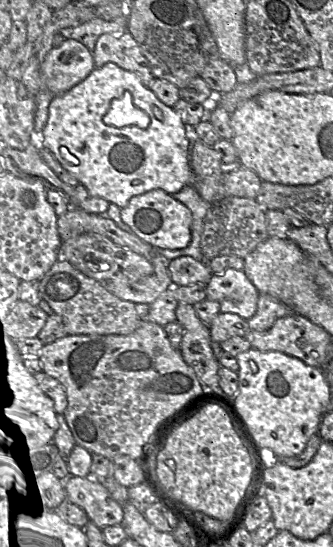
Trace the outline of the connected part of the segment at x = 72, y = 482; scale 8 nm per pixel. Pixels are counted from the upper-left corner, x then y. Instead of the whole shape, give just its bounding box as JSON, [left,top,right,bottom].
[65,475,123,529]

